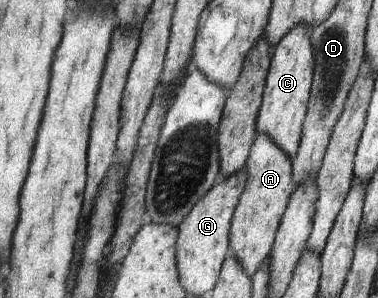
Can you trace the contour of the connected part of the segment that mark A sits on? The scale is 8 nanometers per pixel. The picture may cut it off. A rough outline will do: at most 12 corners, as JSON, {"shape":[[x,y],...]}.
{"shape":[[263,133],[243,169],[228,251],[251,278],[268,257],[294,185]]}

